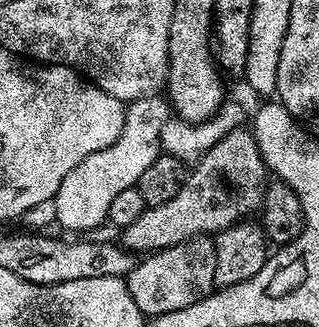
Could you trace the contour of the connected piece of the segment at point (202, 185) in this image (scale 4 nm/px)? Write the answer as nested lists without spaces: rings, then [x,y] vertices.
[[[239,129],[228,133],[220,137],[220,141],[216,141],[216,145],[212,145],[212,149],[208,149],[208,153],[204,153],[204,157],[193,164],[192,170],[186,176],[186,186],[180,189],[180,193],[176,193],[176,197],[172,197],[172,201],[147,207],[144,213],[140,213],[140,217],[136,217],[136,221],[132,221],[132,225],[121,228],[120,242],[132,252],[146,253],[180,245],[180,241],[188,241],[197,235],[213,237],[239,220],[249,220],[253,211],[254,214],[261,212],[267,182],[268,168],[254,140],[253,130]]]

